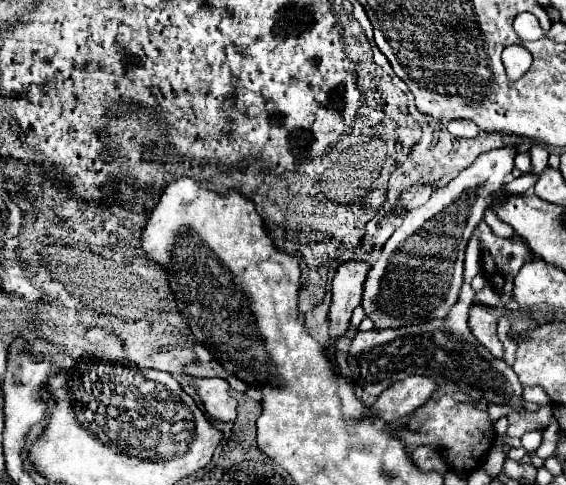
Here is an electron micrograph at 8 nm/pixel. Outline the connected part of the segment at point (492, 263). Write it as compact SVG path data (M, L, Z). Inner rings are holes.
M485 221L479 223L475 233L481 237L481 249L483 249L483 271L489 283L499 293L511 293L513 291L513 277L521 269L525 261L531 259L531 249L527 243L523 243L519 237L501 239L491 233Z

